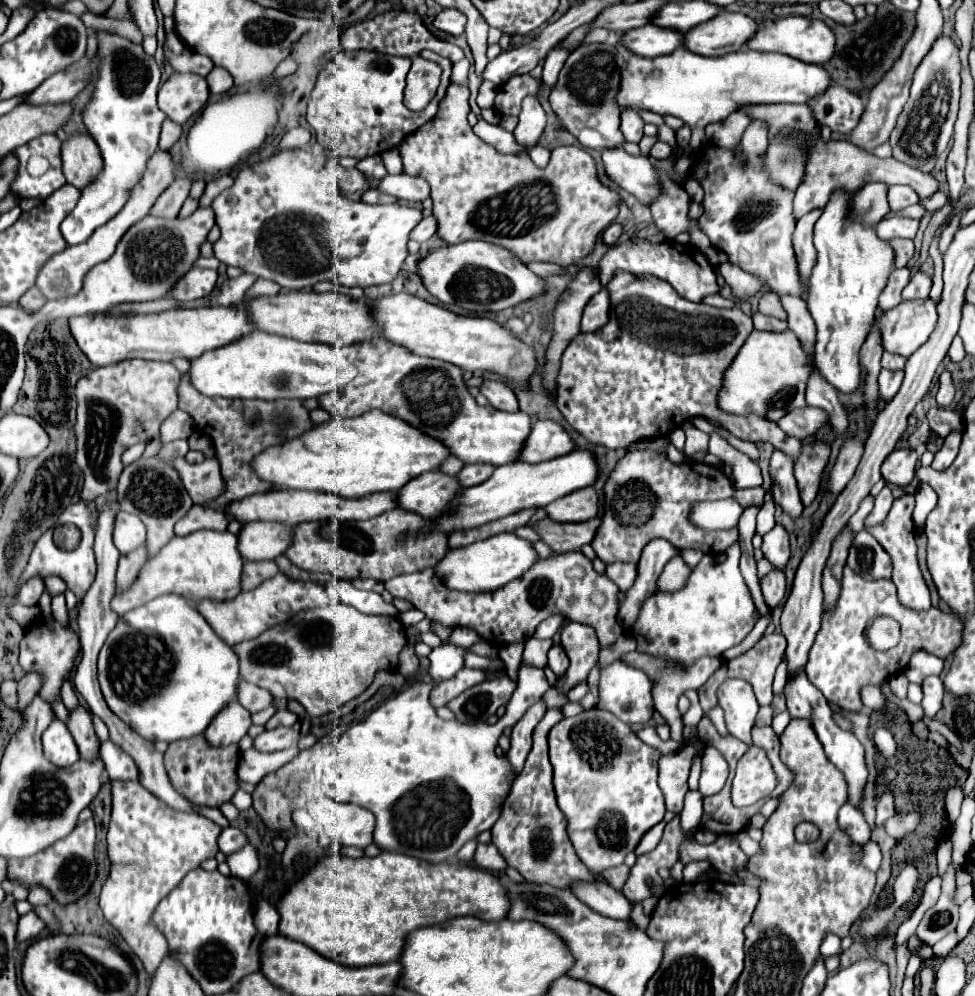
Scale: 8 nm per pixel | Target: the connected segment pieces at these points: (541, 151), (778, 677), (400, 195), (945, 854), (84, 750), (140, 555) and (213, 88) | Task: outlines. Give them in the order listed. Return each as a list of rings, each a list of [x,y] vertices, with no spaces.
[[[536,145],[536,147],[532,147],[530,151],[528,151],[528,155],[530,155],[530,159],[538,167],[544,167],[544,165],[548,165],[548,161],[550,161],[550,151],[546,149],[546,147],[540,147],[540,145]]]
[[[784,655],[782,662],[776,669],[774,681],[773,681],[773,692],[775,695],[783,693],[784,686],[787,678],[787,660]]]
[[[398,173],[398,175],[386,175],[378,183],[378,191],[392,195],[400,201],[418,203],[430,195],[430,185],[420,177],[410,177],[406,173]]]
[[[944,839],[940,845],[938,845],[938,851],[936,851],[936,857],[938,857],[938,875],[942,875],[950,863],[950,855],[952,855],[952,843],[950,839]]]
[[[82,703],[76,711],[70,711],[70,719],[68,719],[68,729],[78,745],[80,757],[86,761],[94,761],[98,759],[98,751],[100,751],[100,739],[94,731],[94,723],[92,723],[92,715],[88,711],[88,707]]]
[[[146,547],[144,549],[136,549],[128,555],[122,555],[120,557],[120,563],[118,563],[118,573],[116,573],[116,593],[124,593],[132,587],[132,583],[136,581],[140,569],[144,567],[146,563]]]
[[[214,67],[214,69],[208,73],[206,81],[208,81],[208,87],[210,87],[210,93],[212,93],[212,95],[222,95],[222,93],[230,91],[232,85],[234,85],[232,75],[230,75],[226,69],[220,69],[220,67]]]

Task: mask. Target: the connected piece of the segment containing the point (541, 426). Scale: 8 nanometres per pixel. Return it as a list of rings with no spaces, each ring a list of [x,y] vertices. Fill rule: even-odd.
[[[552,419],[536,421],[532,427],[532,433],[528,437],[528,445],[524,445],[524,461],[528,463],[540,463],[544,459],[568,455],[574,451],[576,445],[570,439],[570,433],[558,425]]]

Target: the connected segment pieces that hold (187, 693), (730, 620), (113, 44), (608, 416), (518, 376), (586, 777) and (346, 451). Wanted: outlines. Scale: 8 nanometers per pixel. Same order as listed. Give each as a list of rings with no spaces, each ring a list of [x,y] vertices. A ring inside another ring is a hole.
[[[168,593],[156,597],[126,615],[122,615],[108,635],[98,657],[98,681],[108,707],[122,717],[136,733],[150,741],[178,741],[202,735],[212,719],[238,699],[240,667],[238,655],[220,641],[212,627],[192,609],[192,603],[180,595]]]
[[[738,543],[728,549],[728,561],[718,565],[712,555],[704,555],[696,569],[692,569],[692,575],[684,589],[676,593],[654,593],[640,605],[640,613],[636,623],[632,625],[632,635],[638,641],[636,651],[642,651],[646,655],[670,659],[682,667],[690,667],[702,657],[720,657],[722,651],[726,651],[732,645],[738,645],[754,627],[758,621],[756,607],[752,605],[752,597],[748,593],[748,587],[744,585],[744,577],[738,569],[740,559],[740,547]]]
[[[94,29],[90,33],[98,41],[98,81],[82,113],[82,121],[100,147],[104,167],[80,191],[76,207],[60,225],[68,245],[84,243],[100,225],[108,223],[124,207],[130,189],[136,187],[136,181],[140,181],[146,171],[148,159],[158,149],[160,127],[166,119],[156,103],[160,85],[160,65],[156,59],[146,55],[140,43],[132,43],[114,31]]]
[[[616,273],[606,289],[612,297],[610,321],[602,329],[580,333],[570,341],[562,355],[556,389],[556,405],[560,413],[592,445],[628,449],[628,445],[638,439],[666,437],[684,421],[706,417],[720,421],[734,437],[742,441],[768,441],[792,459],[796,453],[800,453],[800,441],[788,437],[778,427],[778,423],[772,423],[766,417],[758,417],[756,413],[734,415],[718,407],[718,393],[724,387],[724,373],[754,329],[752,319],[746,317],[740,307],[716,309],[706,303],[686,301],[672,289],[672,285],[652,275],[634,277],[628,273]]]
[[[408,293],[390,295],[372,301],[378,323],[382,323],[382,337],[404,345],[422,357],[440,359],[472,373],[496,373],[506,381],[526,385],[536,371],[536,351],[518,335],[488,317],[456,315],[444,307],[432,305]]]
[[[588,709],[570,719],[564,717],[556,727],[552,727],[548,745],[558,807],[566,815],[568,837],[572,839],[578,857],[594,873],[624,863],[624,855],[634,851],[640,837],[660,823],[666,813],[664,797],[656,783],[656,761],[660,759],[660,753],[642,743],[630,725],[616,721],[612,713],[604,713],[600,709]]]
[[[374,409],[356,419],[332,417],[328,423],[314,425],[312,433],[304,433],[304,437],[298,437],[296,441],[288,441],[288,445],[280,445],[280,449],[260,453],[260,457],[256,457],[256,473],[260,473],[260,477],[264,477],[266,481],[272,481],[272,485],[276,487],[326,491],[342,497],[364,497],[378,491],[400,491],[414,477],[428,471],[438,471],[448,457],[450,451],[440,439],[422,433],[414,425],[408,425],[408,421],[404,419]]]

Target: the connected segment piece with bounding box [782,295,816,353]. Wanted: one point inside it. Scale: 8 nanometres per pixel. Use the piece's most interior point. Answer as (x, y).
(799, 320)

